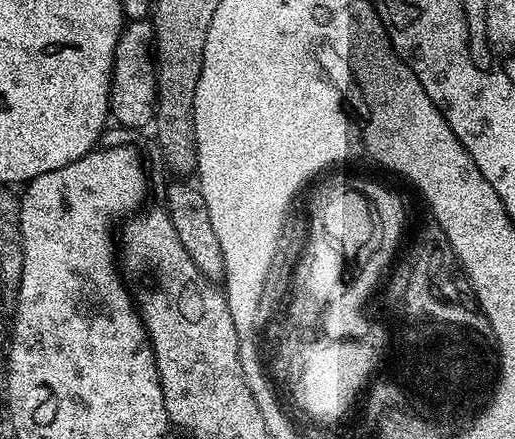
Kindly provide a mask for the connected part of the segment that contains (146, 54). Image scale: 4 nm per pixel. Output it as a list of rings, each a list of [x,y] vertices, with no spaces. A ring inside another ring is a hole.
[[[150,19],[127,20],[117,38],[117,50],[111,71],[110,119],[120,128],[143,128],[155,119],[157,78],[155,77],[155,30]]]

